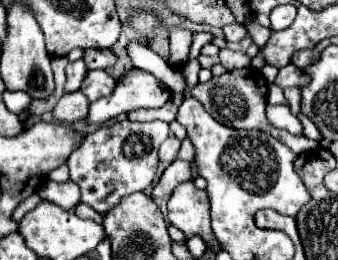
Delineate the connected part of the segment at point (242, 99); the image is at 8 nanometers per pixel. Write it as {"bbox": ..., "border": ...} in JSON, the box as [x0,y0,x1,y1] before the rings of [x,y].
{"bbox":[189,66,319,154],"border":[[[247,66],[247,68],[241,68],[241,70],[231,70],[231,72],[225,72],[221,76],[213,76],[209,82],[205,84],[197,84],[195,88],[191,88],[189,92],[193,98],[197,98],[205,110],[219,122],[223,122],[225,126],[231,126],[231,128],[259,128],[259,130],[265,130],[267,134],[273,134],[277,136],[283,144],[287,144],[295,154],[303,154],[303,152],[309,152],[309,150],[317,150],[319,148],[319,142],[315,140],[309,140],[305,136],[293,136],[293,134],[287,134],[285,130],[279,130],[275,128],[267,116],[265,116],[265,104],[267,104],[267,82],[263,78],[263,74],[253,68],[253,66]]]}

